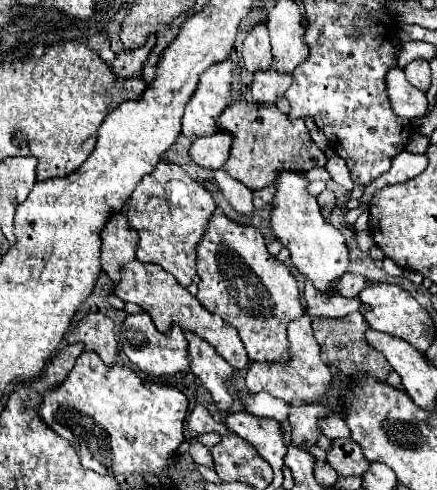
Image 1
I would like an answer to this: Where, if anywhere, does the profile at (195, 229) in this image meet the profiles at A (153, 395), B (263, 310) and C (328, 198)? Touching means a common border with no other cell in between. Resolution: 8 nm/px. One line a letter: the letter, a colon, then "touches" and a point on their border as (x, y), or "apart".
A: apart
B: touches (200, 240)
C: apart

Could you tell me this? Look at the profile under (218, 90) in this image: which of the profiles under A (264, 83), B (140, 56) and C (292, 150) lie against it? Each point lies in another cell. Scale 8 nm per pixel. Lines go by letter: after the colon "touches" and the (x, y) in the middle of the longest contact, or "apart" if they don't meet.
A: apart
B: apart
C: touches (220, 115)

